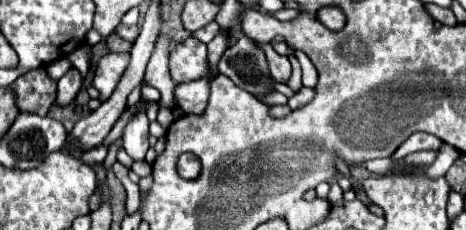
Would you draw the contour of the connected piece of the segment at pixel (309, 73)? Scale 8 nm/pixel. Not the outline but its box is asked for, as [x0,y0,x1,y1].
[294,50,318,88]

